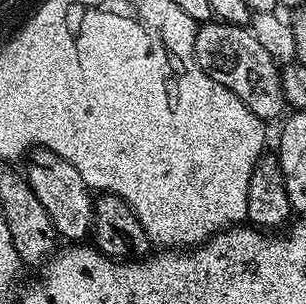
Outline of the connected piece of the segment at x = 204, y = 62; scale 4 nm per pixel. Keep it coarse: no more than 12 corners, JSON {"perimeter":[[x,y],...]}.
{"perimeter":[[199,24],[200,68],[261,121],[285,114],[281,64],[247,26]]}

